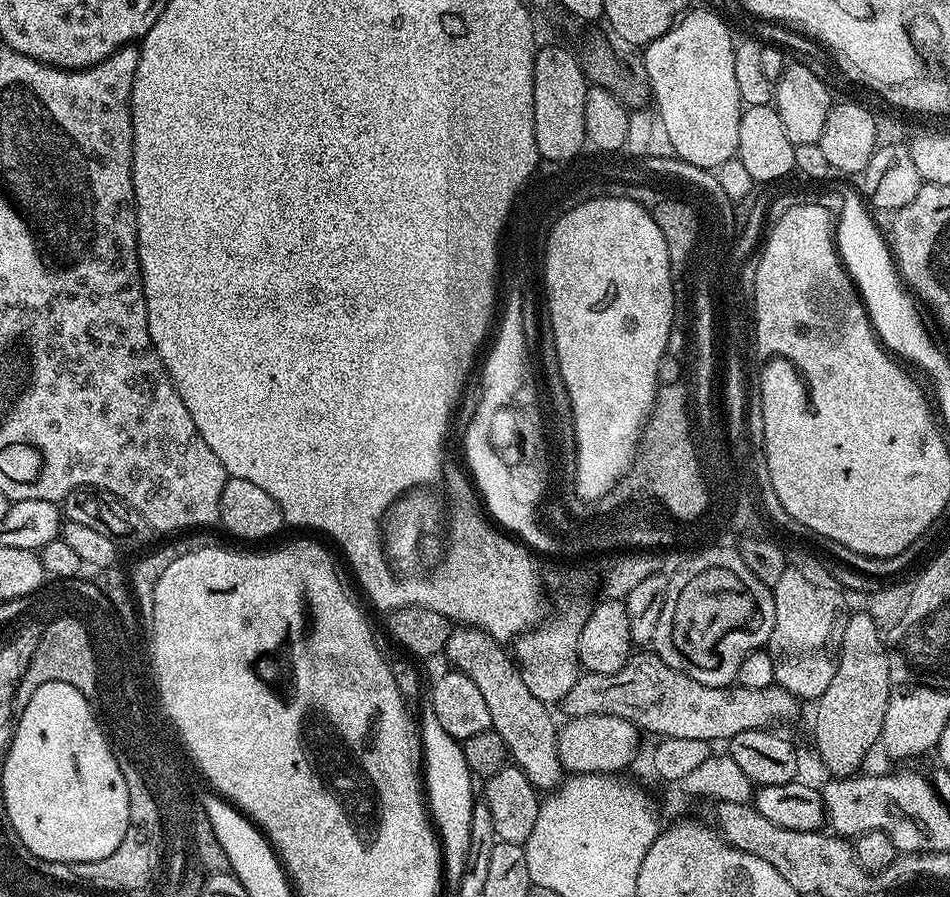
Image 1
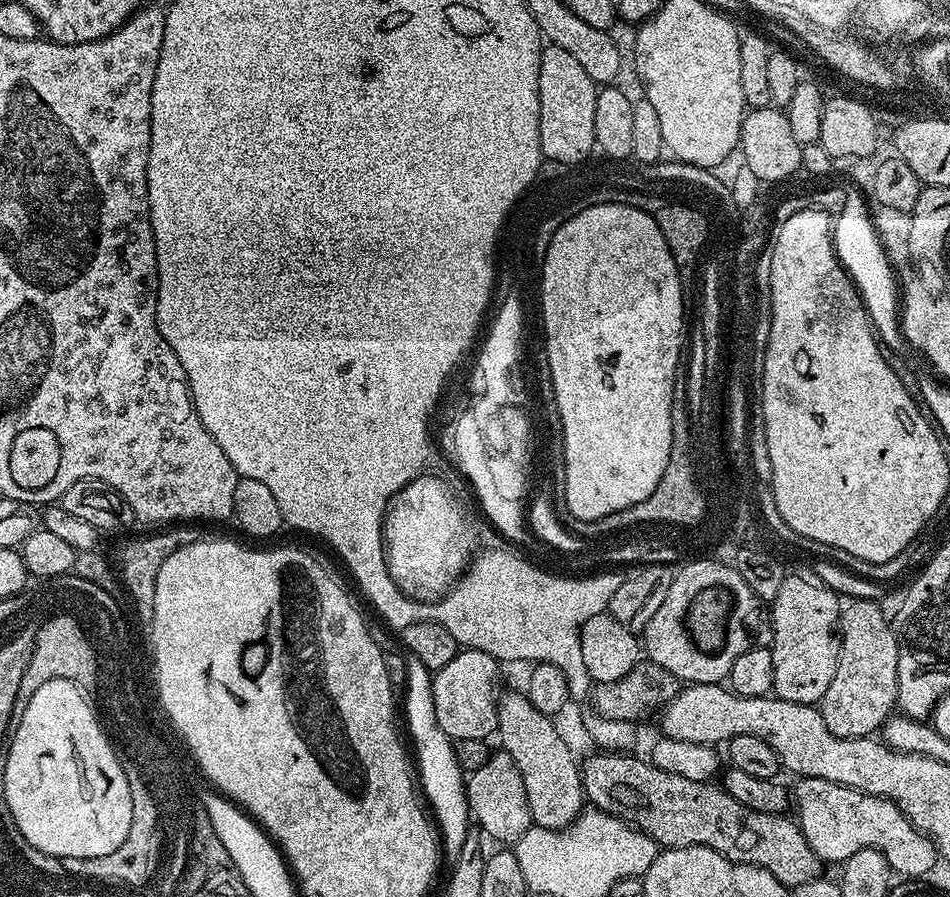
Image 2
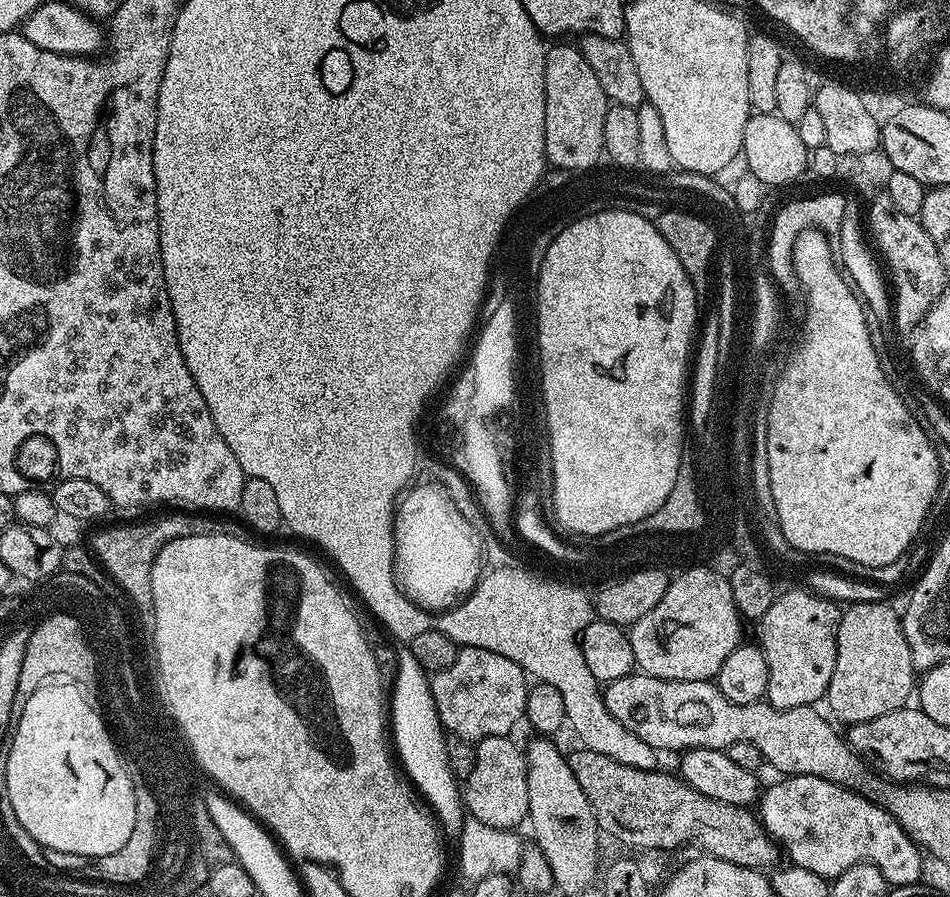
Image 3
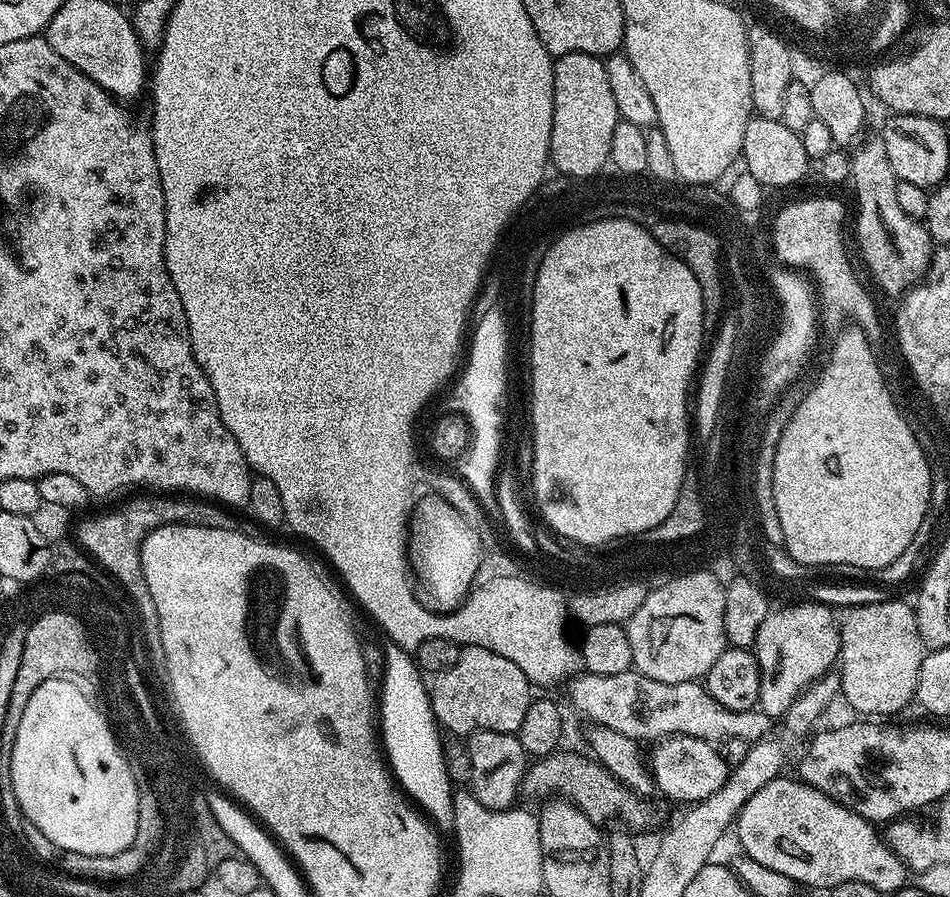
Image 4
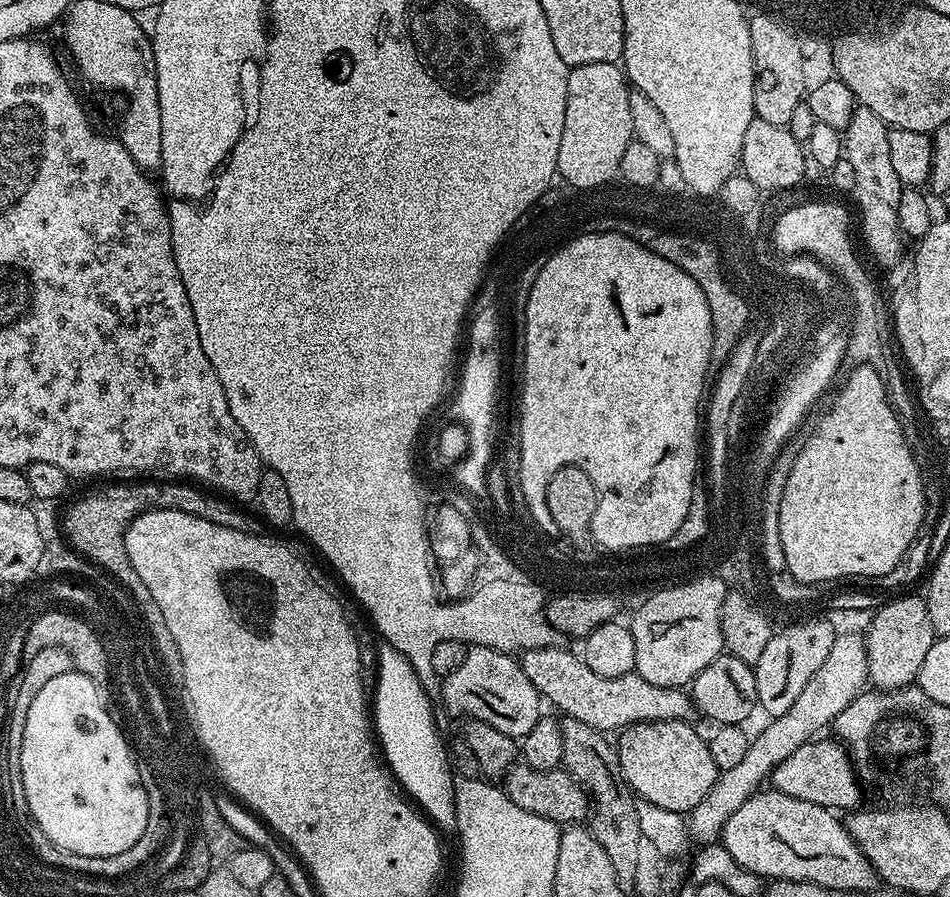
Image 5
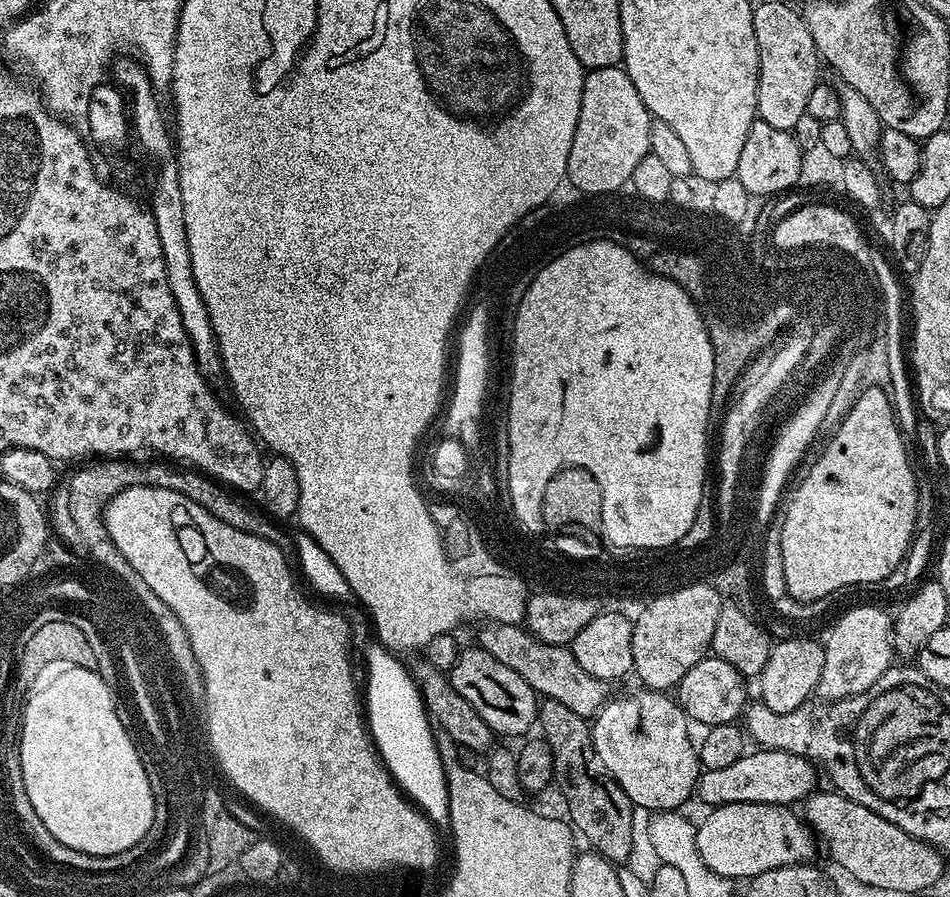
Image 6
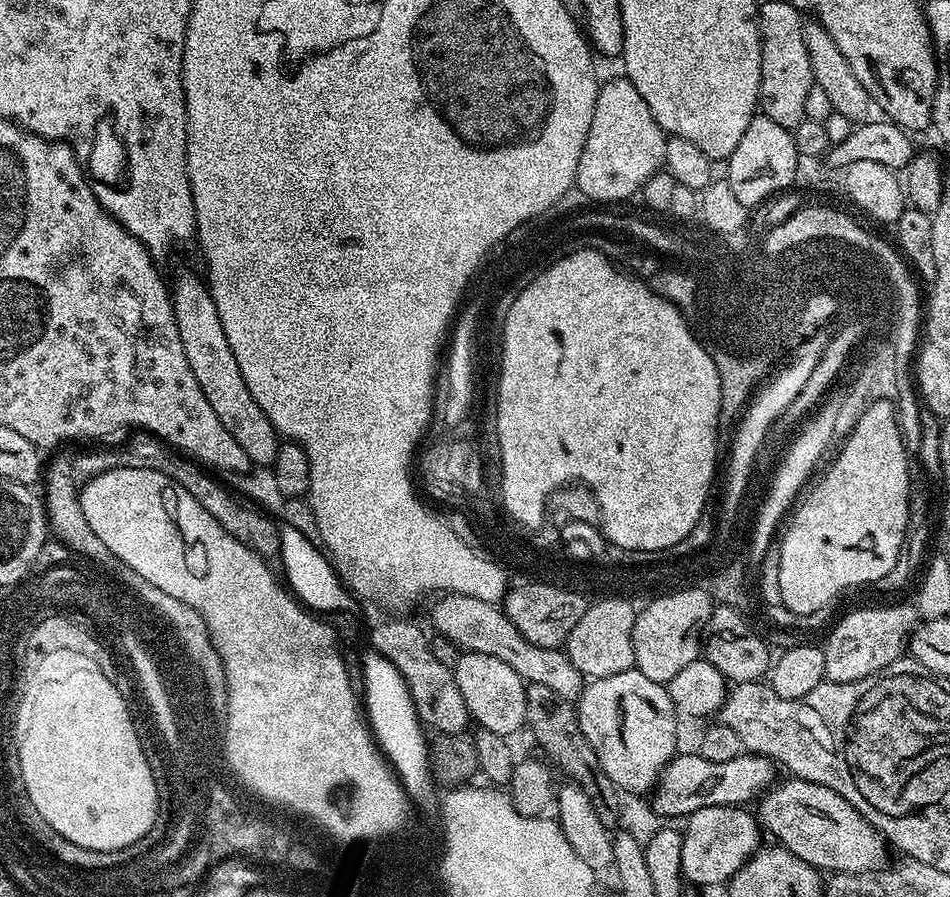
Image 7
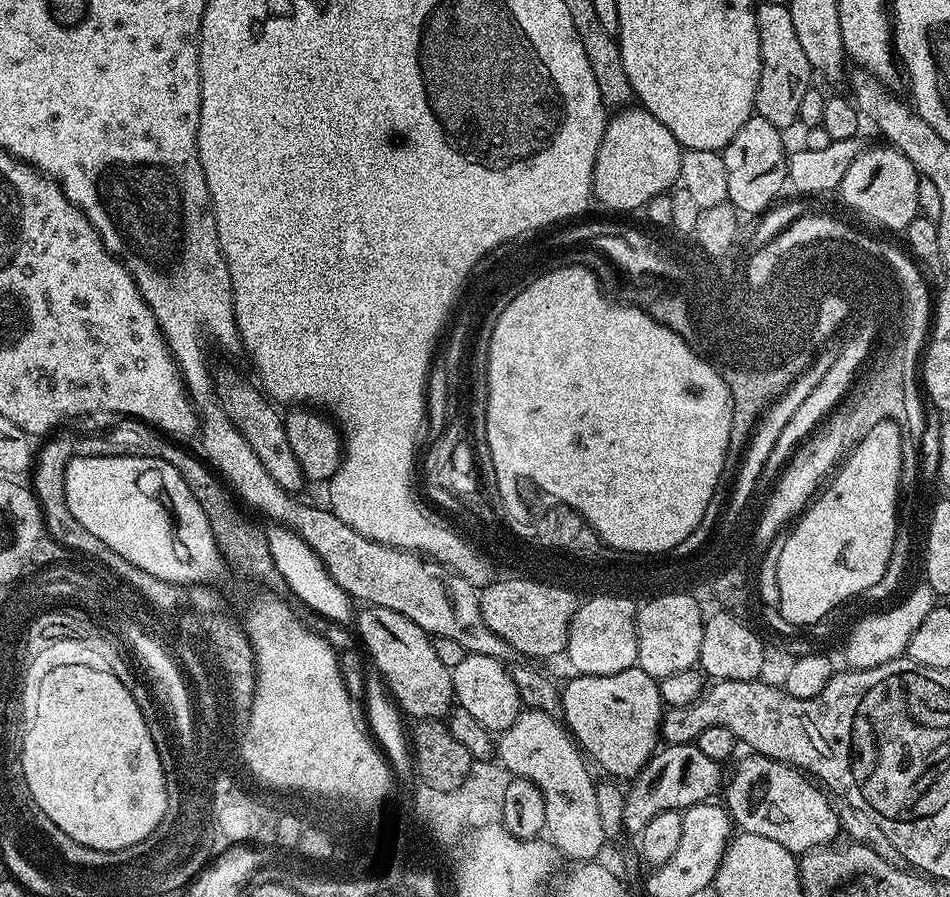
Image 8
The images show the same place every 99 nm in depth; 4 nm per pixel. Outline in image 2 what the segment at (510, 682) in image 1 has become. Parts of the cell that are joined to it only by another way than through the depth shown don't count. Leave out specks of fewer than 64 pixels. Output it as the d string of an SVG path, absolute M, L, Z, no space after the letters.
M523 691L508 692L498 700L498 723L496 732L500 736L499 747L514 758L518 774L526 785L526 802L530 802L532 822L538 828L566 828L576 821L586 804L581 765L577 753L562 742L554 730L551 716L542 714Z

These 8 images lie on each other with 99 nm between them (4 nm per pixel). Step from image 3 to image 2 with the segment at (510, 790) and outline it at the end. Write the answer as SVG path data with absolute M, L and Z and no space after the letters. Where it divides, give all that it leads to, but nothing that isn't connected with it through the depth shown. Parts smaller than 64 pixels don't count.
M493 751L488 760L467 777L466 791L468 811L475 827L488 840L497 840L500 843L497 845L514 846L522 838L522 834L526 834L526 830L534 827L530 802L526 802L526 785L522 782L522 774L518 774L514 758L510 758L508 752Z

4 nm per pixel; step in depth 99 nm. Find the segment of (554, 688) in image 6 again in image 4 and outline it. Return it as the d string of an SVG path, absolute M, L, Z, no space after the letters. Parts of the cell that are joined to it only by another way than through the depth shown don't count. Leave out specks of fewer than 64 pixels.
M635 670L609 676L584 672L573 676L567 688L569 702L588 722L616 730L637 742L659 742L674 735L702 738L709 742L726 738L746 738L755 742L765 739L773 731L773 721L766 713L759 710L726 710L726 706L710 698L703 683L694 680L654 682L654 678L646 678L646 674Z

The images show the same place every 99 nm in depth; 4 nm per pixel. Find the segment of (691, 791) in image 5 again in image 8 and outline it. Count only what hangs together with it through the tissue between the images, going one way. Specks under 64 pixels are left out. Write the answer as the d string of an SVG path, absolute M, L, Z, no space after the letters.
M638 666L627 668L618 674L609 676L581 676L571 677L568 685L563 685L560 694L560 712L563 723L568 732L574 737L576 744L591 759L596 759L605 768L607 775L612 778L631 778L637 776L646 766L646 762L657 751L660 734L660 717L666 711L666 705L660 698L660 685Z

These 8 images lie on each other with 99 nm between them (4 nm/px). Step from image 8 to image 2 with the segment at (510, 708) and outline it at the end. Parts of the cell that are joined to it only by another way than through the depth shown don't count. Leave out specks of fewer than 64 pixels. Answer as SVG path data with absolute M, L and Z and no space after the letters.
M473 648L460 650L446 666L434 672L432 693L434 714L438 726L455 742L464 739L487 741L488 735L496 732L498 723L498 691L496 679L500 676L501 665L490 654Z

